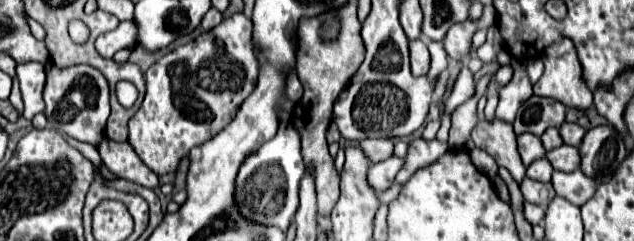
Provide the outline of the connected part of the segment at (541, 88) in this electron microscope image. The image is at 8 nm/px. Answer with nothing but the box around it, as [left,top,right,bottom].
[533,38,593,110]

